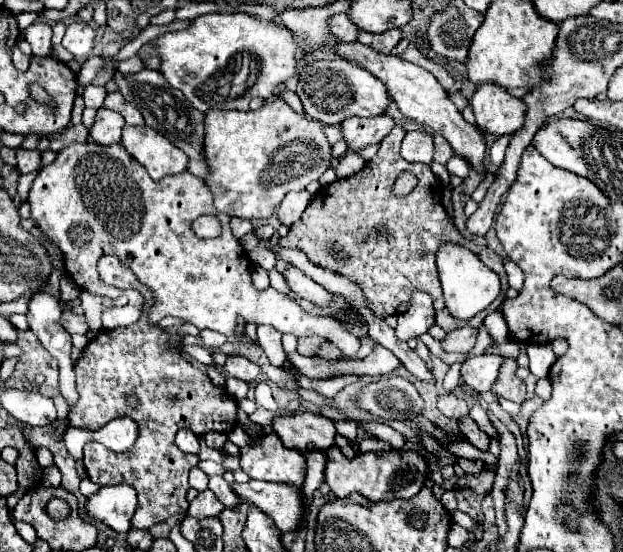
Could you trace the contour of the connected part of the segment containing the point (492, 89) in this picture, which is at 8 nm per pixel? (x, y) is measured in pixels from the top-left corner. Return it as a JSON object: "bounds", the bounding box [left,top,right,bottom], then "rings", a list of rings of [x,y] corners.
{"bounds":[470,84,526,134],"rings":[[[482,84],[474,92],[470,106],[476,116],[476,126],[490,134],[508,134],[522,128],[526,106],[498,84]]]}

